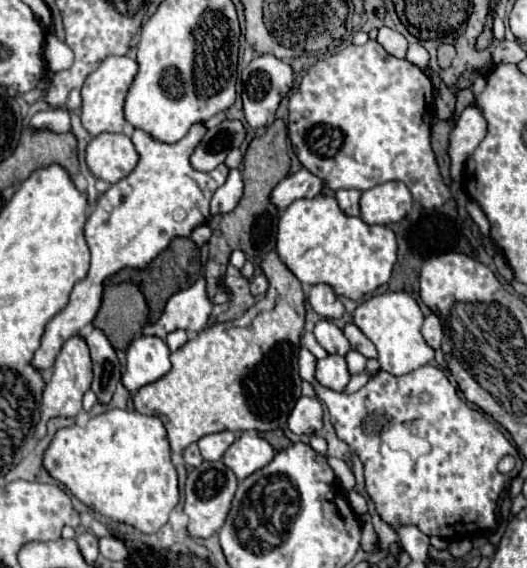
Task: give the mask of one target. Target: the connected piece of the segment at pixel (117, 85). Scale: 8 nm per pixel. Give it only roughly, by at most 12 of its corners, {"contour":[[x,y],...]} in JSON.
{"contour":[[107,57],[87,75],[81,123],[121,133],[137,61]]}

